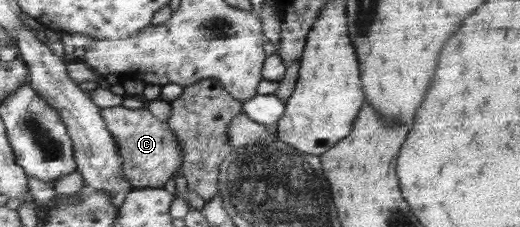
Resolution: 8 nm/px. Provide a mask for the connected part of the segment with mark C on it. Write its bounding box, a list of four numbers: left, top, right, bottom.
[103,107,184,189]

